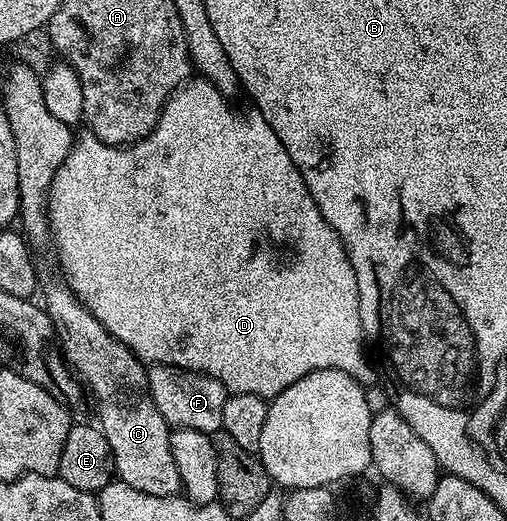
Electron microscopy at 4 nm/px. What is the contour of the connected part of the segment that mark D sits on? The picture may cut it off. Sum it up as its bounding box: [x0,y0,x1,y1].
[47,77,377,401]

